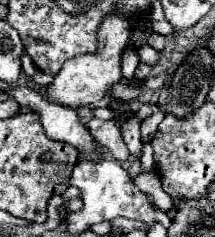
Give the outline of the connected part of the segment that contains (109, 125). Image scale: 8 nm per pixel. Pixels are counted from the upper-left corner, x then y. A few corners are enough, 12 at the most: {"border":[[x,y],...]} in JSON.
{"border":[[91,118],[85,128],[113,158],[123,162],[129,150],[115,120]]}

